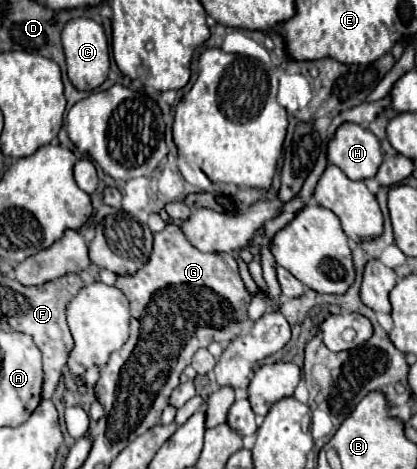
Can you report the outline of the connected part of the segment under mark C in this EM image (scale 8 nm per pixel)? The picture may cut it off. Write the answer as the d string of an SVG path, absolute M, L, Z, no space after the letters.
M92 18L70 20L62 30L62 46L68 64L68 78L78 90L92 92L108 78L108 70L110 70L108 38L104 34L104 28L98 22L94 22Z

